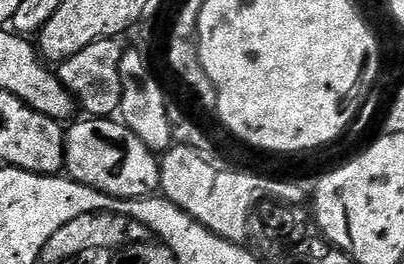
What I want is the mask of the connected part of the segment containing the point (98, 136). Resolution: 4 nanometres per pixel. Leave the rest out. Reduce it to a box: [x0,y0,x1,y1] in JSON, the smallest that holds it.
[63,118,160,200]

